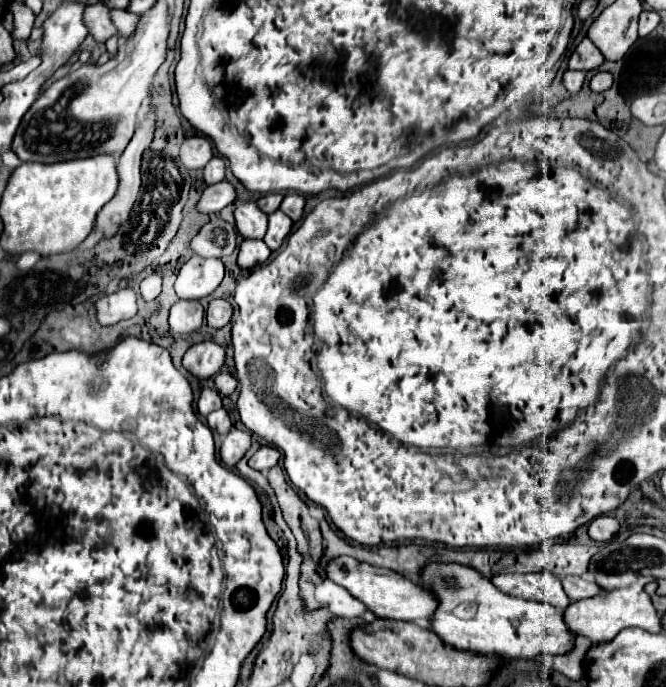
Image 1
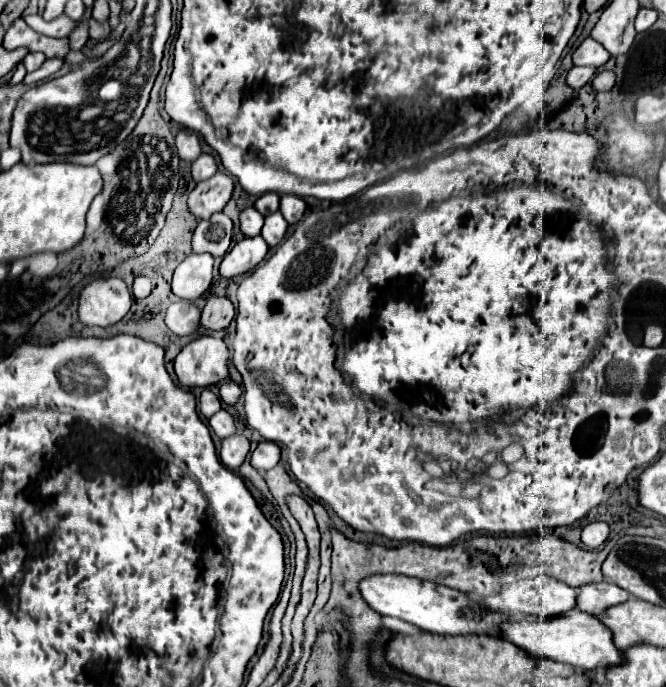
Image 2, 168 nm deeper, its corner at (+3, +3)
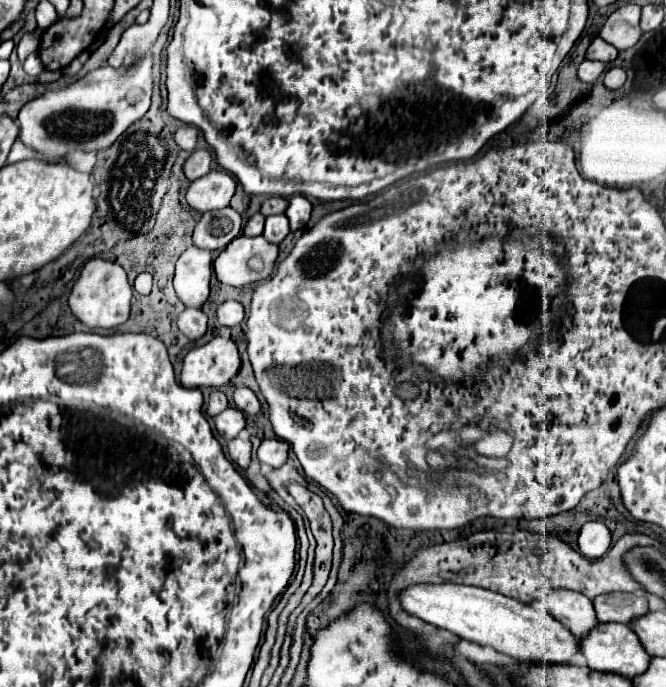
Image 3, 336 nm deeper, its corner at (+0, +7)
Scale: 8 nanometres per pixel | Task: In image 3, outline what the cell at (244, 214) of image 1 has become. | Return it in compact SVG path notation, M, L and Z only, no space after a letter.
M257 212L257 214L253 214L253 216L249 218L249 222L245 224L243 234L245 234L245 236L259 236L259 234L263 232L263 224L265 224L265 216L263 216L261 212Z

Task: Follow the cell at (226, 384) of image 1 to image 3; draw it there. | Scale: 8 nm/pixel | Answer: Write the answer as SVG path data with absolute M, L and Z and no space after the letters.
M235 386L233 400L235 400L235 404L237 404L237 408L241 412L249 412L249 414L259 412L259 400L257 400L257 396L249 388L245 388L245 386Z

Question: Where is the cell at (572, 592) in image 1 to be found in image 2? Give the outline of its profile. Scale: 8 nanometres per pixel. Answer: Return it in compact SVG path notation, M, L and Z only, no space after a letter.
M602 582L602 584L578 588L578 608L596 616L596 618L606 608L612 608L612 606L622 604L626 600L630 600L630 594L620 590L620 586L616 586L612 582Z

